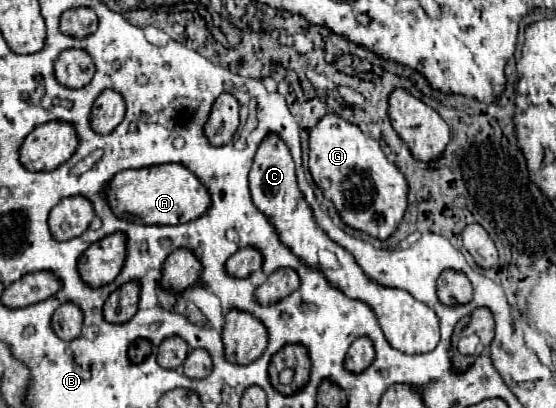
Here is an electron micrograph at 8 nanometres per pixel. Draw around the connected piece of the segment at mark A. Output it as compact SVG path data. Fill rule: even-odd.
M167 163L145 169L119 171L105 187L107 205L117 217L141 225L179 225L201 217L209 209L209 191L183 165Z

